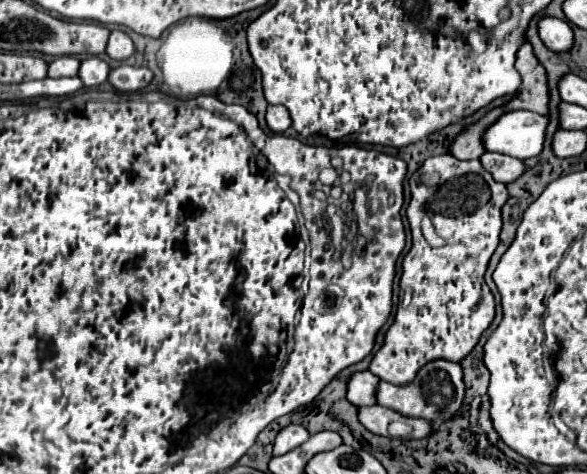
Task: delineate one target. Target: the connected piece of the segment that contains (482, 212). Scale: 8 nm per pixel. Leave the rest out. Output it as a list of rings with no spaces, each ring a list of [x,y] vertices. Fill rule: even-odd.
[[[450,154],[428,158],[408,184],[412,200],[406,208],[406,218],[410,222],[412,248],[402,260],[400,286],[412,288],[414,294],[408,308],[396,312],[382,348],[370,362],[372,374],[400,386],[412,382],[414,374],[434,358],[460,362],[494,320],[494,296],[484,282],[484,272],[500,242],[500,208],[508,198],[506,186],[494,182],[478,160],[458,160]],[[424,214],[444,240],[442,248],[430,246],[422,236],[420,220]]]

